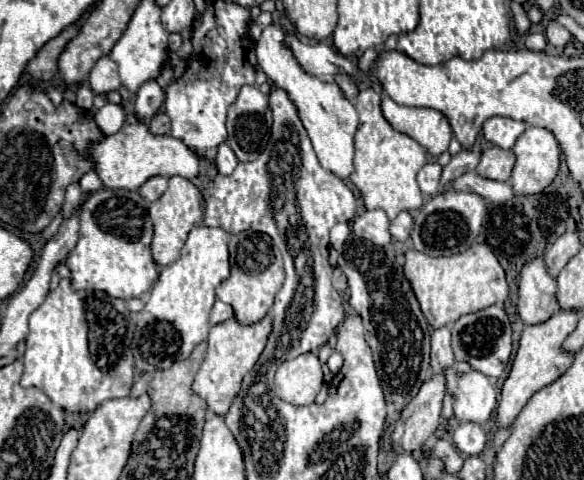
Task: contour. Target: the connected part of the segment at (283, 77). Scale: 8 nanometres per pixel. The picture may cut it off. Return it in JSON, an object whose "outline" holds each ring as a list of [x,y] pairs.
{"outline":[[[275,23],[269,25],[263,31],[259,43],[255,45],[257,61],[259,61],[261,69],[265,71],[265,75],[277,87],[285,89],[289,93],[289,97],[293,99],[293,103],[297,105],[299,117],[309,133],[309,139],[315,147],[315,153],[317,153],[321,167],[331,171],[339,179],[349,181],[351,171],[353,171],[353,133],[359,125],[355,105],[343,97],[343,93],[339,91],[339,87],[335,83],[327,83],[327,81],[321,81],[317,77],[307,75],[301,69],[301,65],[293,59],[291,51],[285,47],[283,39],[285,39],[285,29],[275,25]]]}

